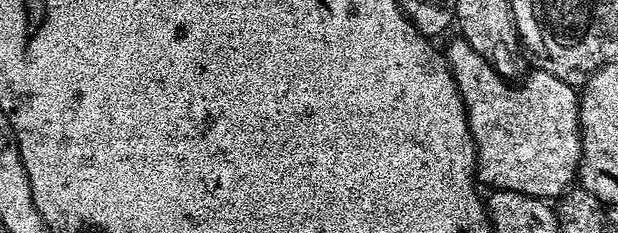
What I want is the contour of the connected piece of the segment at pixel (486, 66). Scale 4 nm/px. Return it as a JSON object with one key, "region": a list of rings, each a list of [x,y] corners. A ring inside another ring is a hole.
{"region":[[[463,40],[450,43],[448,50],[446,49],[446,57],[468,113],[470,132],[476,145],[477,179],[483,185],[485,182],[492,190],[513,190],[545,200],[556,200],[563,196],[577,181],[580,169],[582,140],[577,87],[558,80],[558,76],[550,72],[536,68],[528,79],[525,77],[519,83],[519,90],[516,84],[509,84],[501,78],[499,72]]]}

